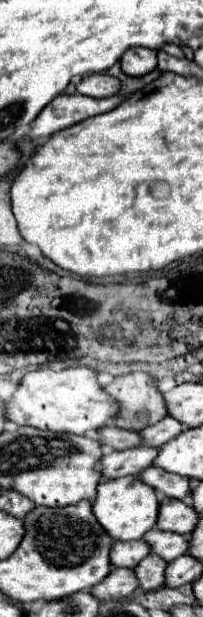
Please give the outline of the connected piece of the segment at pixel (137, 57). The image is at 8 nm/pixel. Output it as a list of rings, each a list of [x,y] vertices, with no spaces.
[[[130,48],[124,52],[122,60],[122,72],[128,76],[142,76],[156,68],[156,50],[150,48]]]

